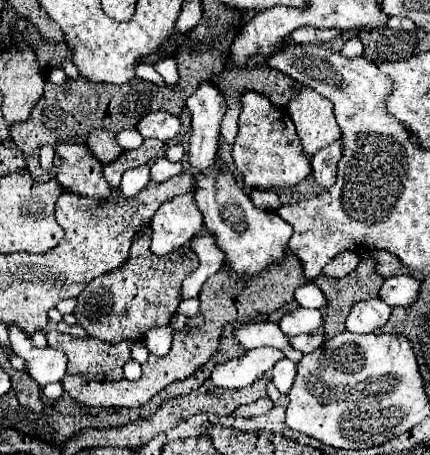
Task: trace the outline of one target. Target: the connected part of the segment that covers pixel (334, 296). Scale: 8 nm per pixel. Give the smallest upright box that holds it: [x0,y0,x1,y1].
[314,255,384,339]

